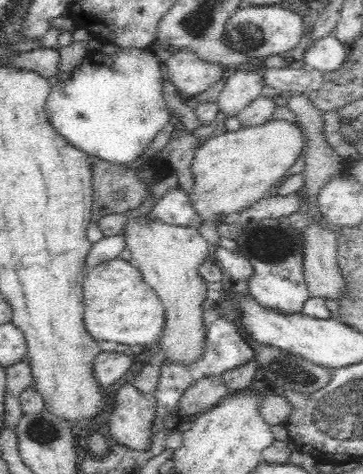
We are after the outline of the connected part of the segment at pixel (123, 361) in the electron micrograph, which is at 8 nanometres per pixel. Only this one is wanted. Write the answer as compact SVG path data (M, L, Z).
M100 351L94 360L94 377L102 388L108 388L126 376L135 359L132 354Z

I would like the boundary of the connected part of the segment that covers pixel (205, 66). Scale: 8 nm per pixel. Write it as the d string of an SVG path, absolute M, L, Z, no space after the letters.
M169 52L165 60L169 80L180 94L196 96L210 90L225 75L219 64L204 62L193 52Z

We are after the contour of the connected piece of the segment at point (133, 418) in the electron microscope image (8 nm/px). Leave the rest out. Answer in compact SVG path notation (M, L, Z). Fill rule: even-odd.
M133 383L119 388L108 413L106 434L132 451L148 451L152 444L152 426L156 418L156 397L142 394Z

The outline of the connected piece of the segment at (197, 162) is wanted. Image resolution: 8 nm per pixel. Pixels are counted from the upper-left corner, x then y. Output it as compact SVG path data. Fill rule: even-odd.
M270 119L261 125L241 127L237 131L226 131L221 135L206 140L195 150L192 160L192 173L195 181L189 201L194 211L203 219L203 223L221 221L224 216L240 212L256 202L271 195L278 181L300 158L304 150L304 135L300 127L288 120Z

